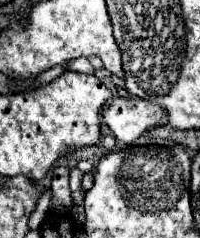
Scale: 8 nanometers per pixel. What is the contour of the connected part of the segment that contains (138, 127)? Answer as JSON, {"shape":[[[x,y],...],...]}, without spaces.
{"shape":[[[114,98],[108,108],[104,108],[102,116],[116,140],[132,144],[146,128],[162,124],[164,110],[140,98]]]}

